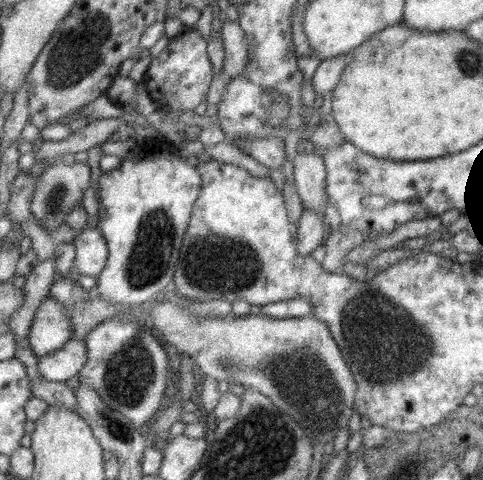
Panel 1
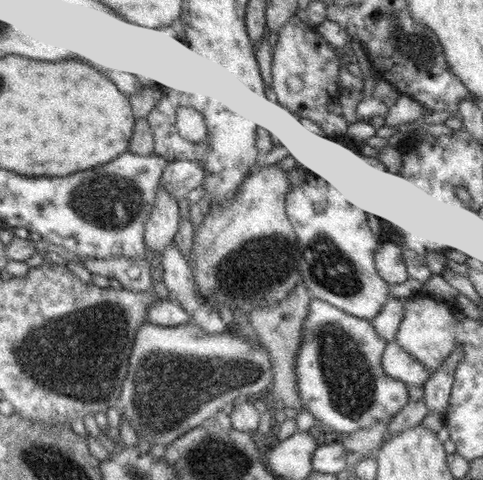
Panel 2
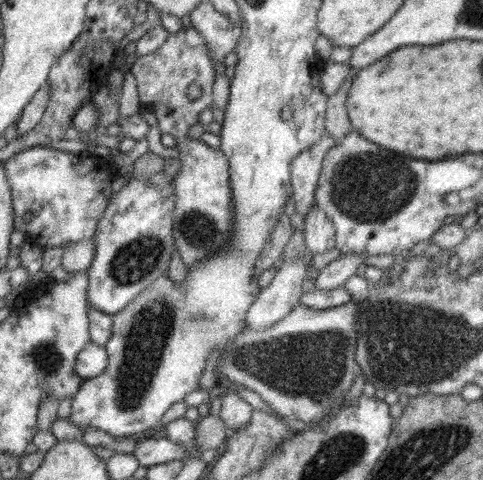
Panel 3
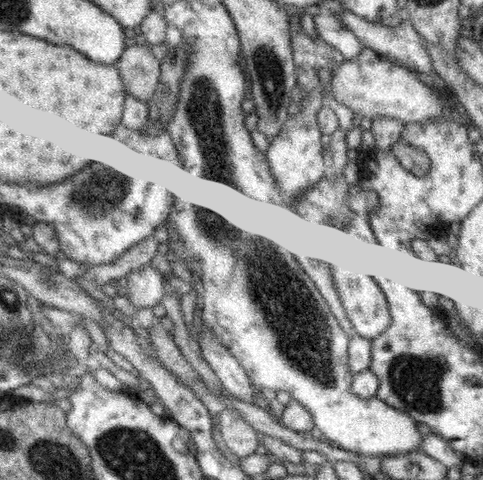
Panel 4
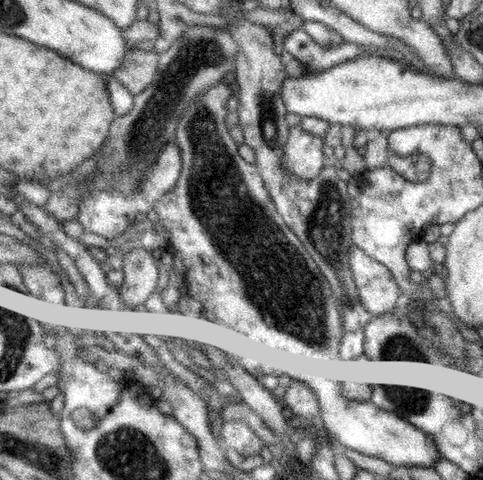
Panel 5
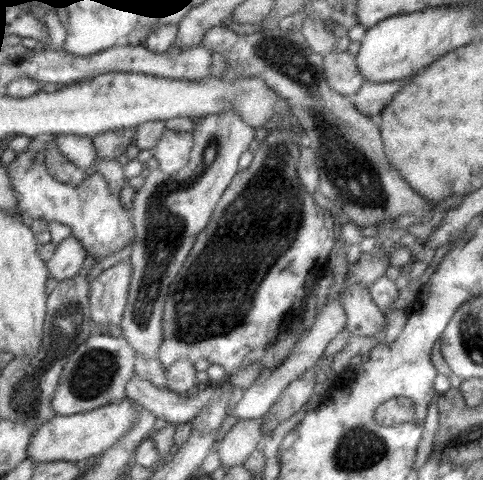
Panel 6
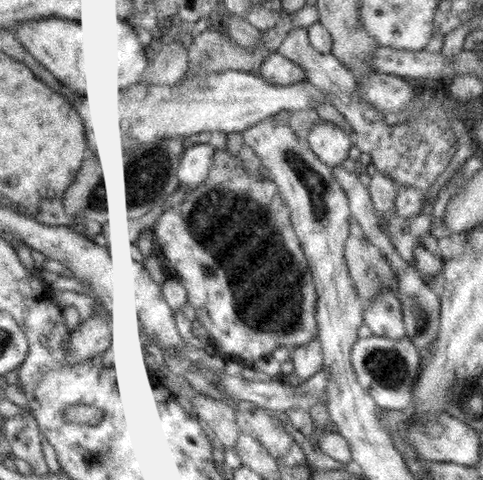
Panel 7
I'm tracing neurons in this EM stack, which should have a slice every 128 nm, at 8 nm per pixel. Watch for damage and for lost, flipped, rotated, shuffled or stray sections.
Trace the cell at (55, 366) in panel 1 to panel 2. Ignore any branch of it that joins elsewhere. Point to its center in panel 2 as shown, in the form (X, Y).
(401, 367)

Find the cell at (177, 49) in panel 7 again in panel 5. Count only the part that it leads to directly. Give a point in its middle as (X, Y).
(139, 65)

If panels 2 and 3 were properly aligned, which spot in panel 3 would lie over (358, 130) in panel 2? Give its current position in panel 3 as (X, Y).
(131, 145)

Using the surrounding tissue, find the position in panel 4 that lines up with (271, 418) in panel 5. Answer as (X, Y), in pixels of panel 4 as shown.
(267, 424)

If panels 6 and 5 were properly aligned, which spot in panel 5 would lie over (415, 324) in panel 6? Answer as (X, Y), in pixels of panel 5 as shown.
(66, 333)

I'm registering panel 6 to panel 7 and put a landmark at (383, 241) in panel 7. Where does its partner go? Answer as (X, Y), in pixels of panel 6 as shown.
(111, 244)

